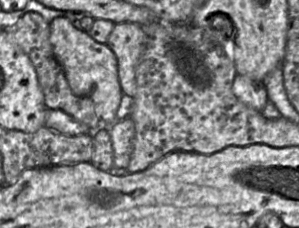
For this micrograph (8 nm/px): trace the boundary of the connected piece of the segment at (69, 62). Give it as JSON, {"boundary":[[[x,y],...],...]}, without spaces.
{"boundary":[[[58,17],[50,23],[50,42],[54,55],[62,67],[72,92],[92,100],[103,127],[115,122],[123,97],[118,77],[118,61],[107,44],[96,42],[88,33],[77,29],[65,17]]]}

